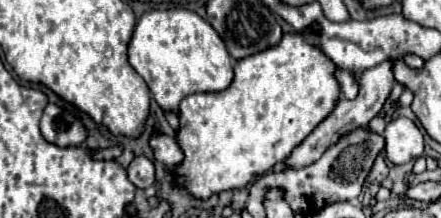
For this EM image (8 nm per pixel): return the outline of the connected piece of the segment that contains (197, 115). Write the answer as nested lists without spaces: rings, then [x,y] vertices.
[[[288,33],[282,37],[280,45],[238,61],[234,67],[234,81],[228,89],[184,97],[178,109],[180,127],[176,131],[176,143],[180,145],[184,159],[176,165],[176,169],[170,169],[174,185],[188,187],[192,197],[206,201],[222,191],[234,191],[250,185],[256,177],[284,161],[292,149],[296,149],[334,109],[334,103],[340,97],[334,69],[334,63],[318,47],[310,45],[302,33]]]

